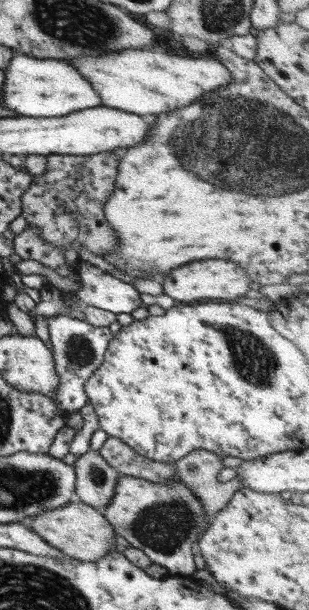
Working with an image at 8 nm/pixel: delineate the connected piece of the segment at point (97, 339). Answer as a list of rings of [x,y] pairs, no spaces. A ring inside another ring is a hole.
[[[64,315],[45,318],[48,318],[53,360],[59,377],[57,390],[53,393],[53,401],[66,416],[69,416],[89,403],[89,397],[85,392],[86,381],[102,365],[113,333],[108,327],[96,327],[86,320],[72,319]]]

